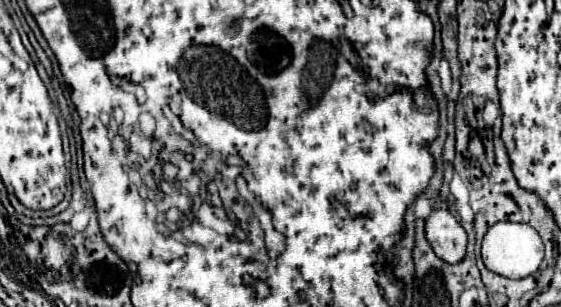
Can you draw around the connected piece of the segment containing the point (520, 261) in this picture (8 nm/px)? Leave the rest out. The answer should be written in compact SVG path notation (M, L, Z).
M499 222L483 238L481 246L483 262L491 272L497 272L507 278L523 278L527 274L533 274L539 270L541 258L543 258L543 242L539 234L525 226L525 224L513 224L513 222Z

